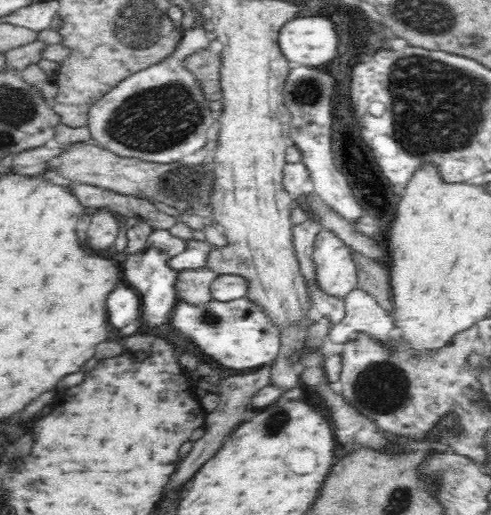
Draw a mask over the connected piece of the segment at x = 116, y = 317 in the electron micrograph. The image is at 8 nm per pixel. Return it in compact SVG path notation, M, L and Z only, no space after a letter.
M120 285L108 295L108 321L112 327L120 330L130 323L140 320L139 295L132 287Z

